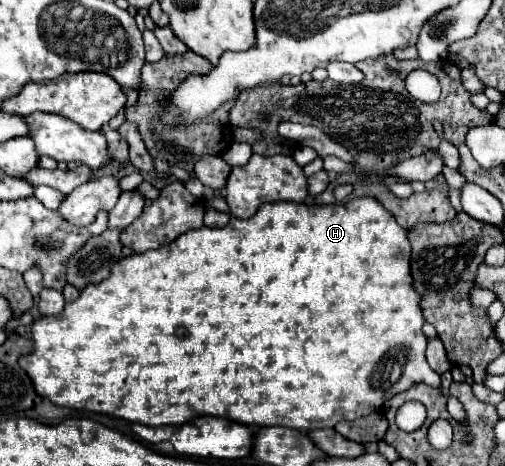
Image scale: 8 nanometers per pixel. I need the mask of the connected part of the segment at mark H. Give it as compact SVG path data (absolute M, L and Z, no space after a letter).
M365 196L335 206L309 206L297 202L263 204L249 220L231 216L229 224L223 228L203 226L199 230L189 230L167 246L121 258L111 266L109 278L81 290L77 300L65 304L63 314L43 316L33 322L31 334L35 348L19 360L19 366L29 374L35 392L39 396L47 396L57 406L105 412L109 416L147 426L175 426L189 422L191 418L199 418L199 414L215 414L245 426L287 426L307 432L317 428L335 428L341 420L369 416L379 410L385 400L417 382L425 382L433 388L441 386L441 376L433 372L425 360L427 338L421 330L425 318L419 306L419 294L411 284L409 258L411 244L407 232L375 198Z

